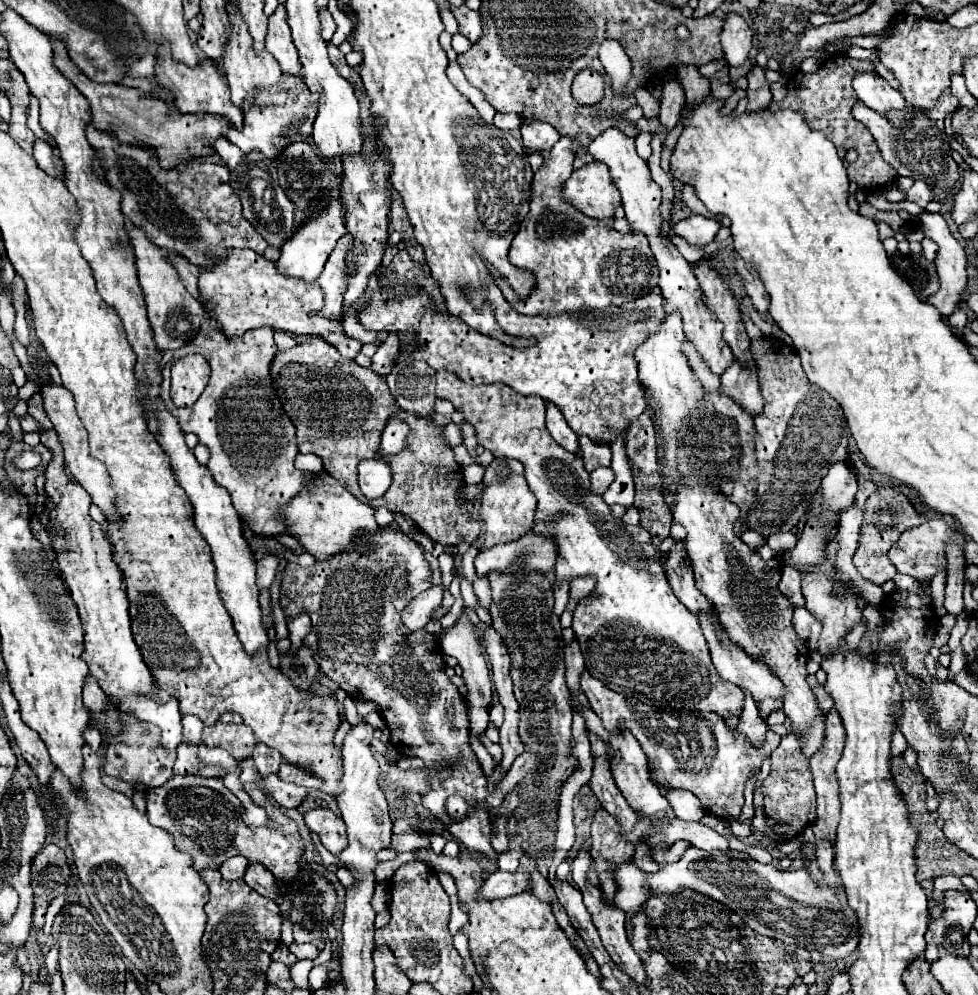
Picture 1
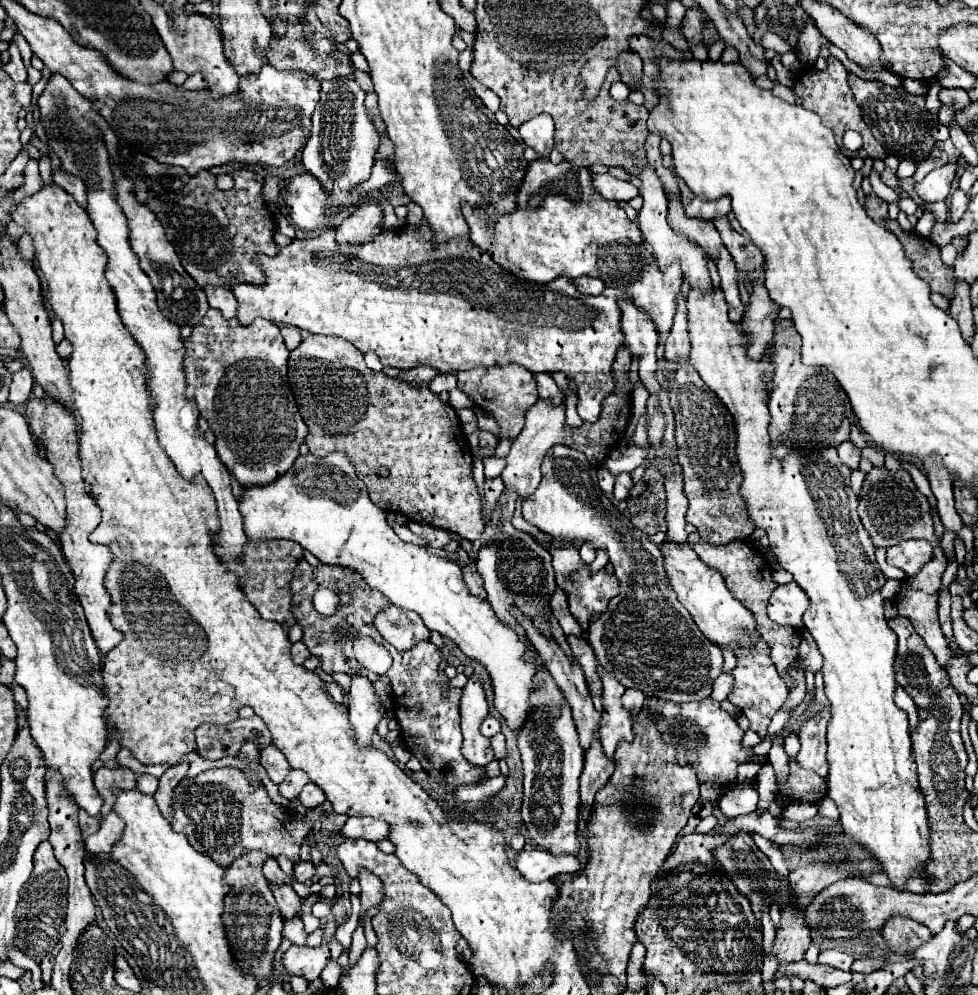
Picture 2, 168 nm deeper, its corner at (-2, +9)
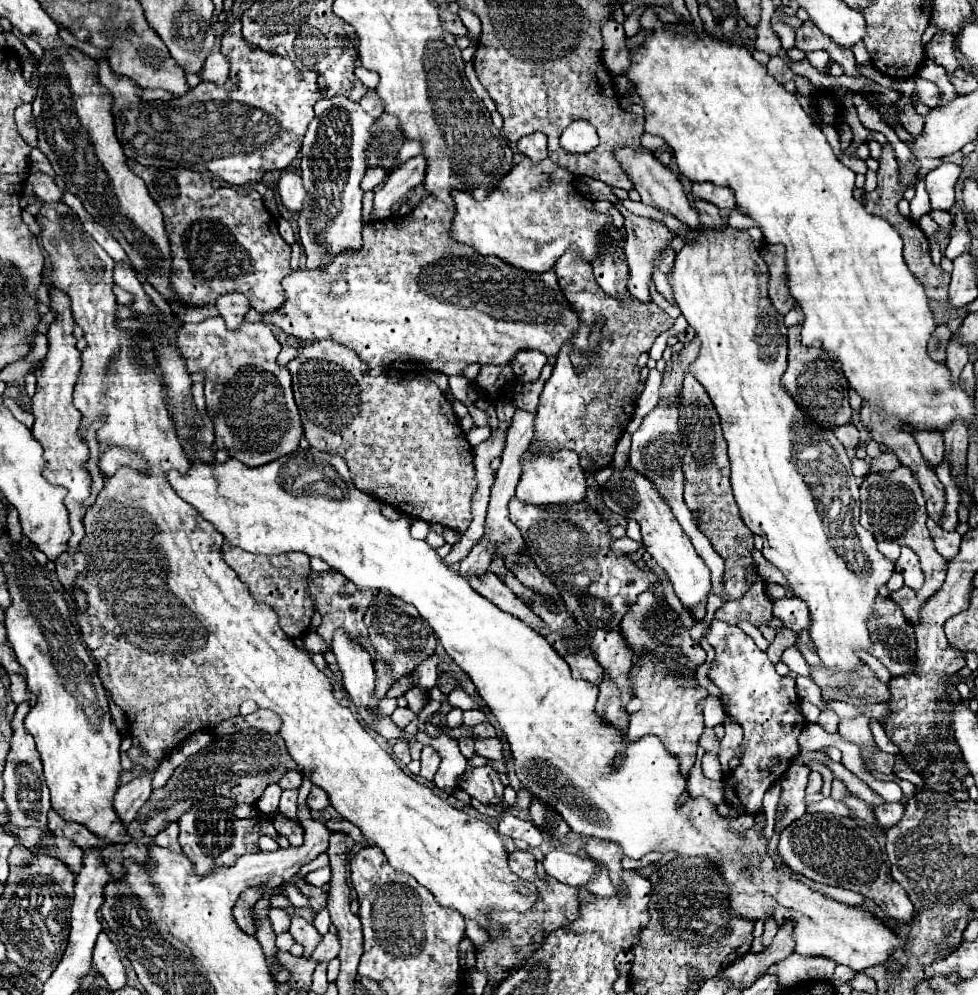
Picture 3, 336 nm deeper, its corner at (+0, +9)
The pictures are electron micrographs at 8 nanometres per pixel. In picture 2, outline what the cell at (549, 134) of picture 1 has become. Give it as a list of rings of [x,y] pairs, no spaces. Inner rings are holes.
[[[537,115],[519,127],[519,135],[527,147],[531,147],[537,155],[549,157],[553,149],[553,119],[549,115]]]

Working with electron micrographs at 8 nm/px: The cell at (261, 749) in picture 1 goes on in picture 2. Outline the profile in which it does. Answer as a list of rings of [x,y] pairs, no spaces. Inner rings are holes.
[[[275,745],[265,747],[265,757],[261,759],[261,765],[265,765],[271,781],[277,783],[277,785],[279,785],[279,783],[289,775],[289,771],[291,771],[291,765],[287,763],[285,755],[283,755]]]

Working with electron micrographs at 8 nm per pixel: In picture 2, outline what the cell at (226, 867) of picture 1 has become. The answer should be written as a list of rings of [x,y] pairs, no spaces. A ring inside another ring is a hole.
[[[269,859],[269,861],[265,861],[265,865],[263,865],[263,875],[265,875],[265,879],[269,881],[269,883],[273,883],[273,885],[291,885],[293,883],[293,877],[289,877],[289,875],[285,875],[281,869],[279,869],[279,865],[277,865],[277,861],[275,859]]]

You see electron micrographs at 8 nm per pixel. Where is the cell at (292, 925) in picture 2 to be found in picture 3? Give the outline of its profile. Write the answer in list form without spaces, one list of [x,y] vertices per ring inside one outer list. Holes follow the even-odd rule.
[[[269,909],[269,919],[273,923],[273,931],[279,935],[279,933],[285,933],[289,929],[289,915],[285,911],[277,911],[277,909]]]

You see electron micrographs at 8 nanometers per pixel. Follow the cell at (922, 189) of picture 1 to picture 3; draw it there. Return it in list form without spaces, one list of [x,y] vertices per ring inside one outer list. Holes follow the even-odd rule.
[[[941,163],[937,169],[929,171],[927,193],[931,197],[931,209],[949,211],[955,203],[955,183],[961,175],[961,167],[955,163]]]

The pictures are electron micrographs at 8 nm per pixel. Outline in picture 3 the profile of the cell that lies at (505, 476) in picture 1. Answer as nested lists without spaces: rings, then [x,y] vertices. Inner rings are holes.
[[[573,247],[567,249],[567,253],[563,253],[563,257],[555,263],[559,285],[573,309],[579,313],[583,325],[575,333],[575,339],[561,347],[557,365],[543,387],[535,415],[531,451],[551,453],[557,449],[573,449],[581,459],[581,467],[587,473],[595,473],[611,465],[617,439],[625,433],[625,427],[633,419],[635,401],[643,391],[637,357],[651,349],[655,339],[673,325],[673,319],[655,303],[643,305],[641,301],[633,301],[631,305],[623,305],[621,301],[607,297],[605,291],[597,285],[591,265],[579,259],[581,257]],[[597,315],[601,315],[605,321],[599,357],[595,357],[587,371],[577,373],[569,361],[569,353],[573,347],[583,351],[587,349],[591,321],[595,321]]]

